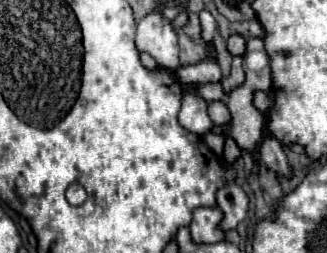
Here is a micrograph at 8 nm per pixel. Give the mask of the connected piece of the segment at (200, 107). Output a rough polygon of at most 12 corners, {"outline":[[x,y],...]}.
{"outline":[[184,91],[178,121],[200,137],[212,129],[208,103]]}

